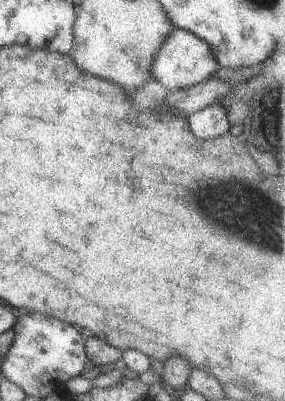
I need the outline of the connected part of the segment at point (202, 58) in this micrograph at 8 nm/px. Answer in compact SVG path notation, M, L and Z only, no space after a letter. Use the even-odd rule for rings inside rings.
M174 28L161 43L157 54L153 56L150 71L155 82L175 92L194 84L201 84L208 77L212 77L218 67L215 55L205 41L197 38L196 35L189 31Z

